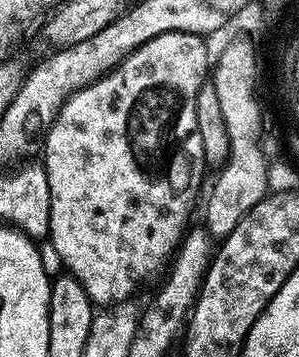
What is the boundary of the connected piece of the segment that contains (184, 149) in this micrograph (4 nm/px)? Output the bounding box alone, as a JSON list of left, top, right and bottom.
[44,32,212,306]

